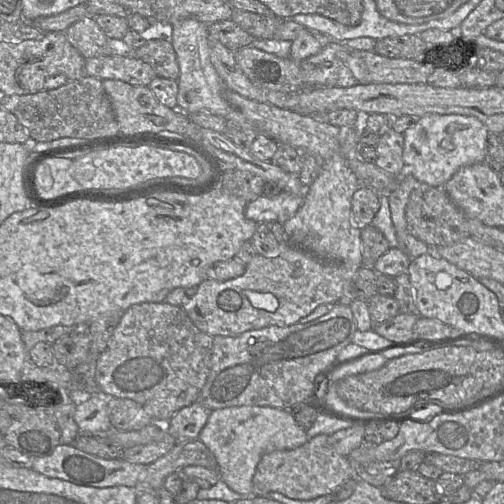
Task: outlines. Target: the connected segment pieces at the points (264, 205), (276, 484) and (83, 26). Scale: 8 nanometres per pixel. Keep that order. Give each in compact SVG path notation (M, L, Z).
M281 191L277 196L268 198L260 195L247 203L245 217L257 224L277 222L284 224L293 217L302 204L302 196Z
M319 434L295 449L264 454L254 473L252 493L254 496L267 496L271 492L279 492L291 499L311 500L331 495L352 476L353 470L348 458L335 450L331 436Z
M92 16L73 23L66 29L65 35L85 59L108 55L108 37Z

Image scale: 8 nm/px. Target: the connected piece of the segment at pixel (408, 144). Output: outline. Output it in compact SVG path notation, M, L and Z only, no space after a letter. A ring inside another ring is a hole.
M425 115L403 134L405 173L412 174L419 183L443 187L461 167L484 162L489 133L485 124L473 116Z

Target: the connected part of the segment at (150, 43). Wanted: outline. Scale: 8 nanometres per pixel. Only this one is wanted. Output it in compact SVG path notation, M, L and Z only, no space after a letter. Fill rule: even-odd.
M146 36L145 44L135 50L134 57L149 64L157 77L178 79L180 69L171 40Z

